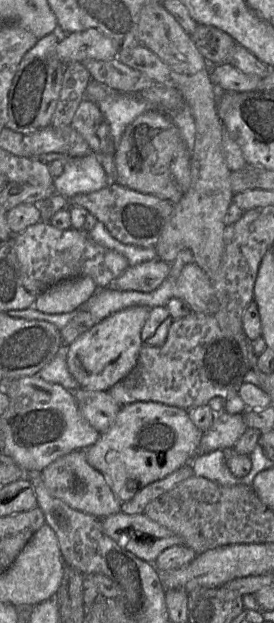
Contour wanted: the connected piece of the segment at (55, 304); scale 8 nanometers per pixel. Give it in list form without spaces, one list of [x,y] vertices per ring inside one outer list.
[[[88,276],[63,280],[37,295],[33,307],[46,314],[68,313],[80,308],[98,290]]]

